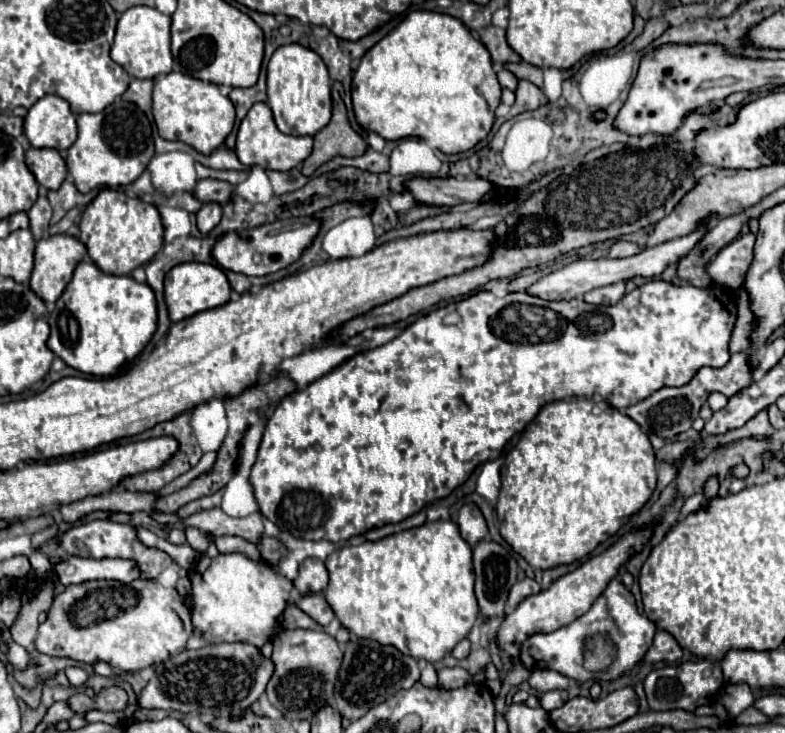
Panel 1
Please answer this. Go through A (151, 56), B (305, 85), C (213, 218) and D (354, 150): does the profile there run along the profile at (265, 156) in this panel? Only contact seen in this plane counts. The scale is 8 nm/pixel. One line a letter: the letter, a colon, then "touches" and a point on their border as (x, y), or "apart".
A: apart
B: touches (281, 130)
C: apart
D: touches (311, 151)

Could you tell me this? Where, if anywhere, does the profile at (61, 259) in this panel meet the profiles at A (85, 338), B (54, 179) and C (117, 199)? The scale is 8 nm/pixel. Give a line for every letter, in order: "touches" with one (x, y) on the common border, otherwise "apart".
A: touches (68, 282)
B: apart
C: touches (83, 244)

